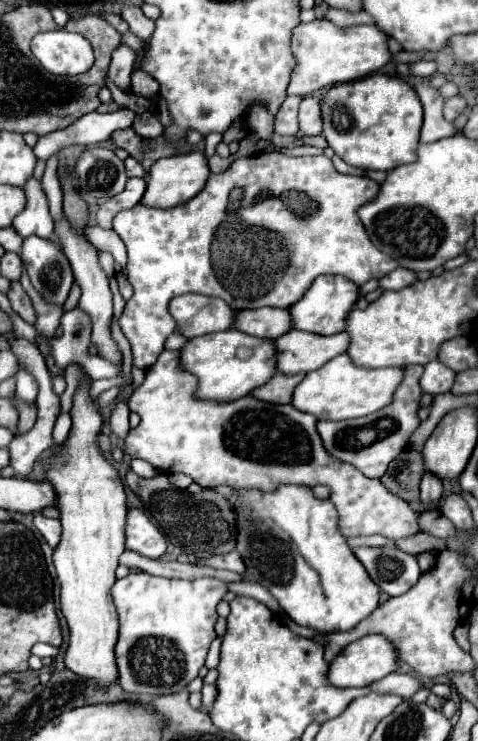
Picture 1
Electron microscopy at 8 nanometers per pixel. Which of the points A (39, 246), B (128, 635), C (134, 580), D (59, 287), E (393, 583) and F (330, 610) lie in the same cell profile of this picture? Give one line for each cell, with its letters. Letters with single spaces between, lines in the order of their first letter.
A D
B C
E
F

